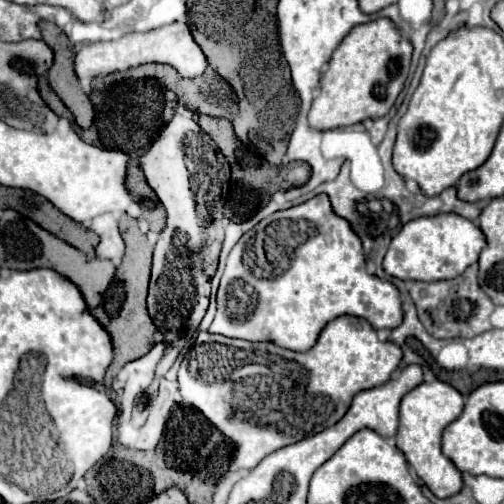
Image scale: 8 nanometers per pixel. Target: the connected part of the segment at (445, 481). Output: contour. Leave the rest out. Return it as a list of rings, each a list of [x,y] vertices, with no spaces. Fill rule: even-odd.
[[[443,381],[421,383],[401,399],[399,429],[395,437],[397,447],[405,453],[409,465],[423,479],[429,491],[439,499],[457,495],[463,487],[461,471],[441,453],[441,433],[453,419],[457,419],[457,415],[461,415],[461,411],[463,411],[463,395]]]

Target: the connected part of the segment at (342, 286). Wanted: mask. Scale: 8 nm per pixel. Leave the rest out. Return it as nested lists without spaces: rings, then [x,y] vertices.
[[[321,193],[301,205],[265,217],[239,239],[227,257],[217,293],[217,315],[209,333],[245,341],[269,341],[277,347],[303,353],[317,343],[323,327],[341,315],[363,317],[373,329],[395,329],[403,319],[401,293],[391,281],[381,281],[367,273],[361,239],[351,223],[333,211],[329,195]]]

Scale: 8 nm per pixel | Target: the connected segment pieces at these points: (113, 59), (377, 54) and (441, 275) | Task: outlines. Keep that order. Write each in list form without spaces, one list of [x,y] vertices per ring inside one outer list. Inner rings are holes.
[[[177,21],[159,29],[143,31],[143,33],[127,33],[117,41],[101,41],[85,45],[77,51],[75,57],[75,73],[79,79],[89,81],[95,77],[105,77],[115,71],[127,71],[129,67],[137,67],[143,63],[165,63],[175,67],[185,77],[199,77],[207,69],[207,57],[201,47],[195,43],[193,33],[185,21]]]
[[[379,17],[369,23],[355,25],[339,43],[339,47],[333,51],[333,57],[327,65],[327,71],[321,75],[321,95],[313,101],[313,107],[309,111],[309,123],[313,129],[335,129],[343,125],[353,125],[365,119],[375,119],[387,115],[387,111],[393,107],[397,95],[401,93],[405,79],[409,75],[411,65],[411,53],[413,45],[411,41],[397,29],[397,25],[389,17]]]
[[[439,213],[433,217],[419,217],[403,225],[399,235],[393,237],[383,259],[385,273],[403,281],[439,281],[461,275],[469,265],[477,263],[479,253],[485,249],[483,231],[467,217],[457,213]]]

